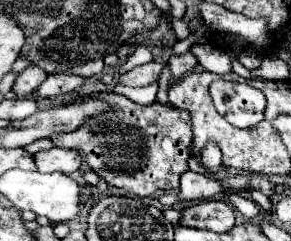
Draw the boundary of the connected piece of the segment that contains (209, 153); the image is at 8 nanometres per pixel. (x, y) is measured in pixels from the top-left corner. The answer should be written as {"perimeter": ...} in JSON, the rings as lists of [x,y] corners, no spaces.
{"perimeter":[[[209,142],[203,152],[201,152],[201,164],[205,166],[205,170],[209,172],[217,172],[221,168],[221,150],[217,148],[217,144]]]}

